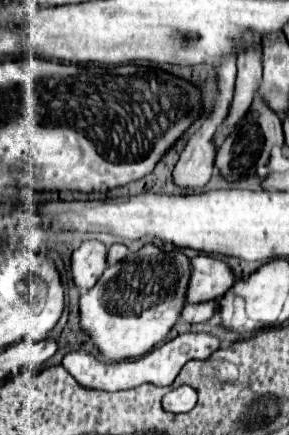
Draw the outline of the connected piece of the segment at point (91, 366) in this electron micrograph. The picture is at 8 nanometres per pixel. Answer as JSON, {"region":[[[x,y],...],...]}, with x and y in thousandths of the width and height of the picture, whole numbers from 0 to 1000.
{"region":[[[626,768],[564,795],[522,805],[516,814],[474,823],[474,828],[433,828],[433,832],[391,832],[391,837],[356,837],[308,818],[301,809],[246,809],[218,823],[218,841],[239,851],[239,860],[294,892],[336,892],[363,901],[405,901],[405,897],[439,897],[488,887],[502,878],[536,883],[536,887],[592,887],[633,846],[640,832],[654,828],[709,828],[758,800],[758,782],[730,768]]]}

